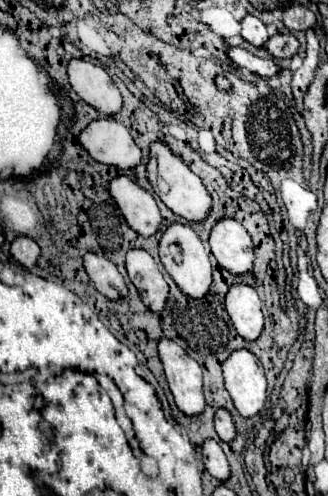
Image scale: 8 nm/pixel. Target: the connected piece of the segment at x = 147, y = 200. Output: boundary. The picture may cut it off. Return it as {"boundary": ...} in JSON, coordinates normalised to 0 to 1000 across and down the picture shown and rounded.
{"boundary":[[[360,353],[335,365],[335,393],[360,409],[384,450],[427,470],[433,478],[457,478],[488,462],[494,433],[476,413],[476,401],[439,385],[421,369],[409,369],[384,353]]]}

